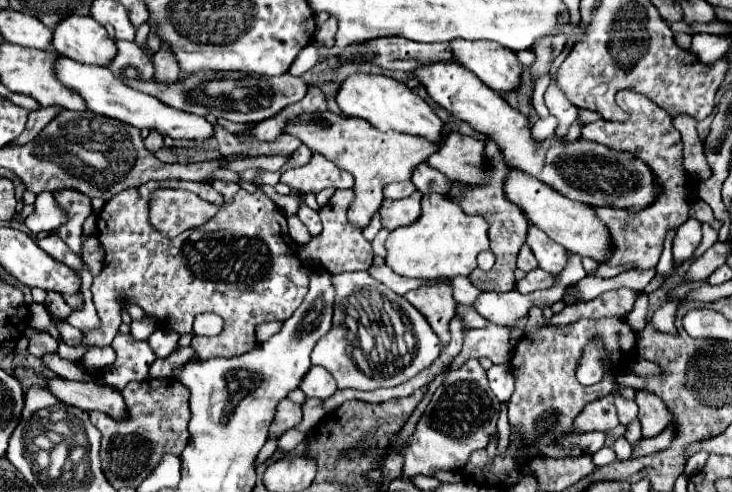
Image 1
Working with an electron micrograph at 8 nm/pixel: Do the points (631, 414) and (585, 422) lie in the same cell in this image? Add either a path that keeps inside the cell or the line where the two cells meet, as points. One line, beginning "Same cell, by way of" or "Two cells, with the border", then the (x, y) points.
Two cells, with the border (611, 393), (615, 397), (616, 413), (620, 423)

